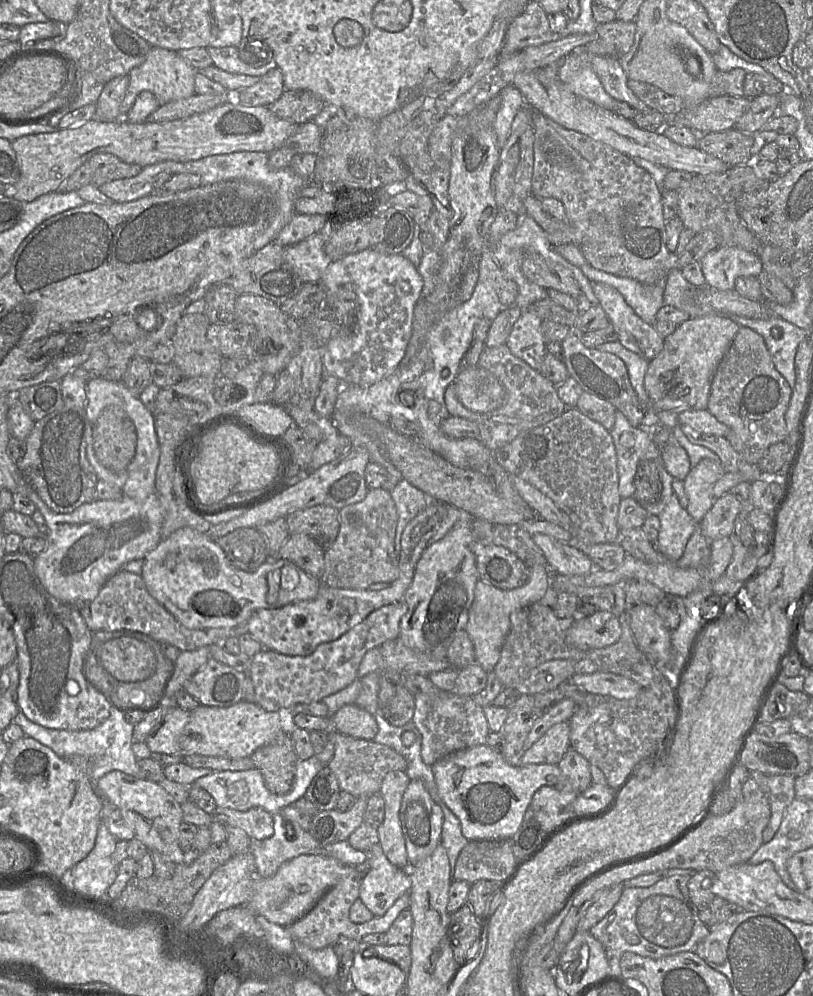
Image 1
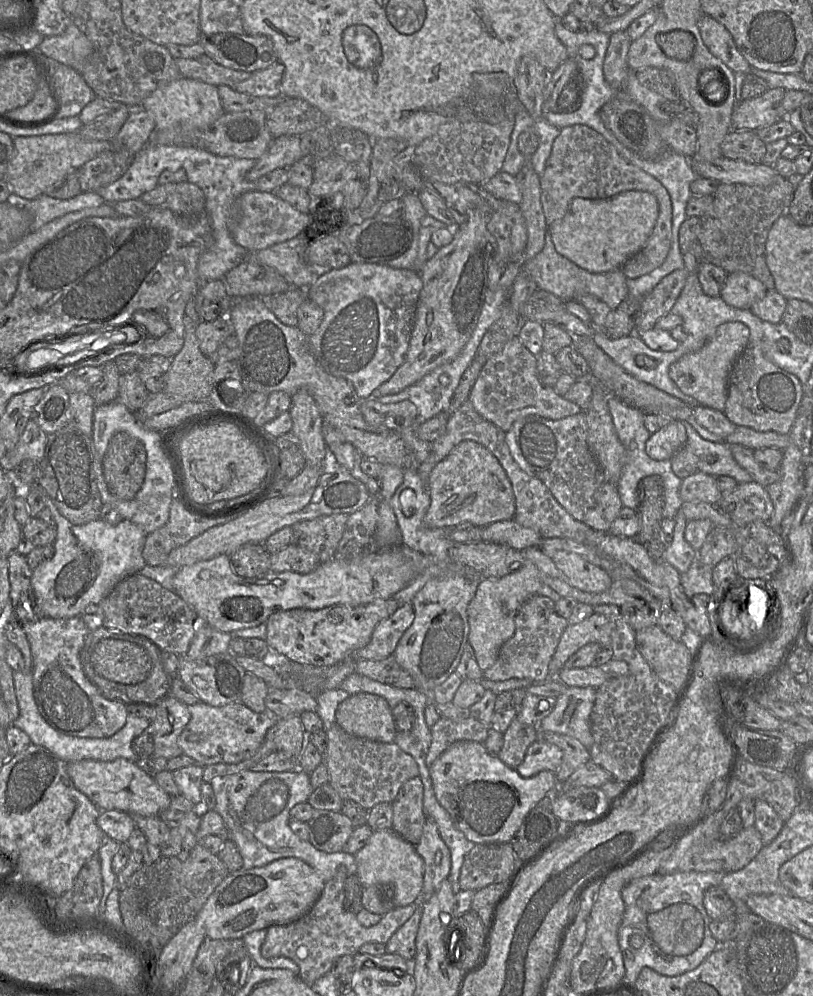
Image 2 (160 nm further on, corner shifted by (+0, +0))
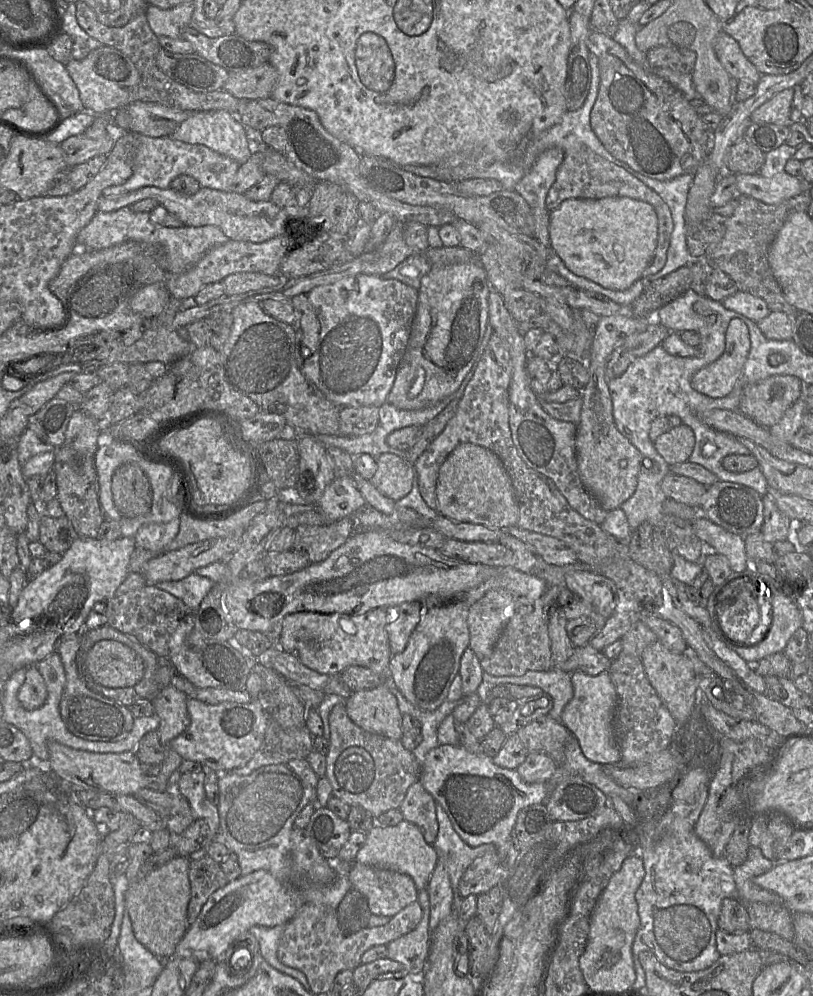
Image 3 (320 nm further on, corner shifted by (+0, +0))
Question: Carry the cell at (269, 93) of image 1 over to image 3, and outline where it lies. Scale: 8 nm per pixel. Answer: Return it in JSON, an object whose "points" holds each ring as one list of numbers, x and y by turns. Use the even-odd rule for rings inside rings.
{"points":[[270,63,231,70,223,90,239,99,264,99,272,95,278,74]]}

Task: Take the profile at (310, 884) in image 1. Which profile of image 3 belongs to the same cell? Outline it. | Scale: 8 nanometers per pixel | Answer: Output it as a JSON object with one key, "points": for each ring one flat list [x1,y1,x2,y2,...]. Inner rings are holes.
{"points":[[257,870,229,881,207,899,196,920,177,944,174,957,190,958,200,963,218,959,226,949,253,926,286,925,301,908,299,890,287,887,269,872]]}

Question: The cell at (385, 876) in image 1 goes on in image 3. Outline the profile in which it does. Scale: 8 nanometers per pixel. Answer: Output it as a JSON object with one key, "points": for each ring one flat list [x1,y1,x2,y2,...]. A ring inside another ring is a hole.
{"points":[[403,820,395,826,380,826,375,823,367,832,366,841,358,851,354,862,379,866,395,870,410,876,418,891,427,889,438,853,432,844,428,844,420,829,413,823]]}

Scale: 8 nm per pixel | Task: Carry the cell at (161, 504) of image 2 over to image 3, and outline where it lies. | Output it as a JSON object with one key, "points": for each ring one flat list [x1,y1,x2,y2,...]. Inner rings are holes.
{"points":[[174,518,166,523,142,525,134,536,136,546,154,553,166,551,166,546,175,538,179,531,179,524,179,518]]}

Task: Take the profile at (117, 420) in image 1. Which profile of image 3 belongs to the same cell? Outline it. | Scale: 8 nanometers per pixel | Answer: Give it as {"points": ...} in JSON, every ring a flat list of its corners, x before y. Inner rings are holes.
{"points":[[137,463,119,466,112,476,112,496,122,516,135,518,146,515,152,506,149,479]]}

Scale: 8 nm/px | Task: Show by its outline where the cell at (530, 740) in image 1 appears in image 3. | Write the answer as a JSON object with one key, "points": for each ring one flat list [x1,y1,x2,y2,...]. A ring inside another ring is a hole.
{"points":[[582,671,571,673,573,698,565,706,561,722,570,730,580,744,585,757,599,764,621,760,620,748,614,736,613,717,617,704,617,693,608,671,591,676]]}

